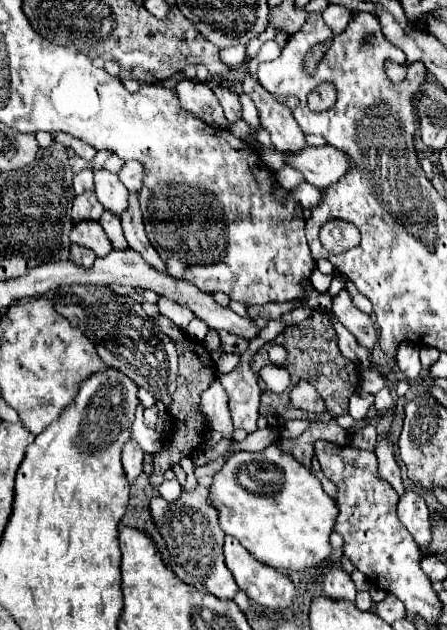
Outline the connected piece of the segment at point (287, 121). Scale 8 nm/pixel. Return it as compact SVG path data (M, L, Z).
M243 79L243 93L253 99L259 111L261 127L271 133L271 143L277 151L299 151L307 147L291 111L283 107L269 91L265 91L257 79Z

